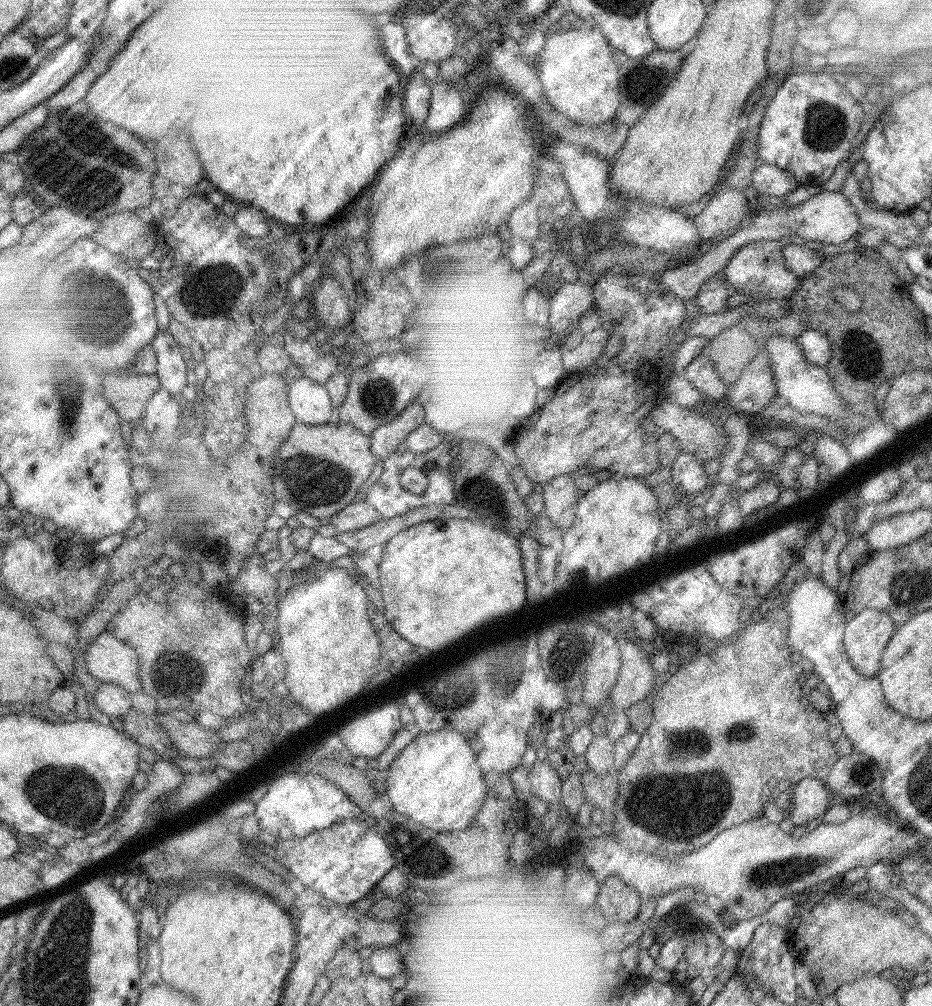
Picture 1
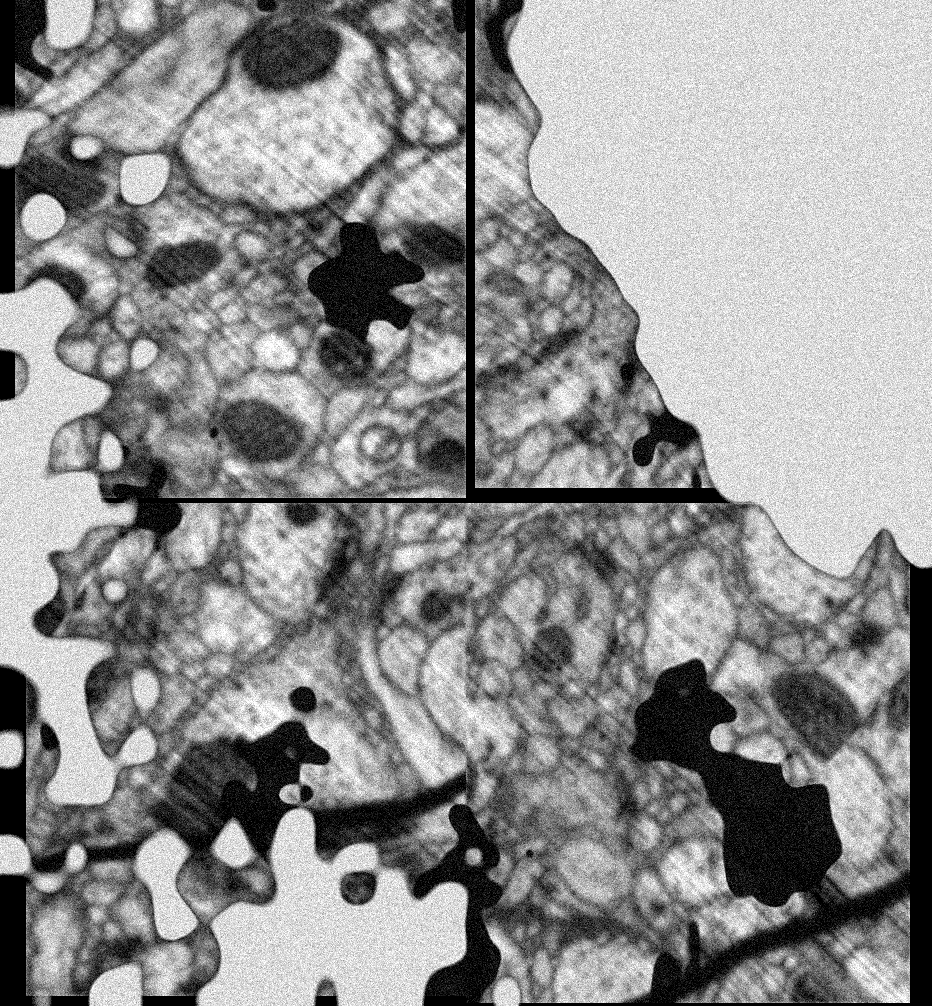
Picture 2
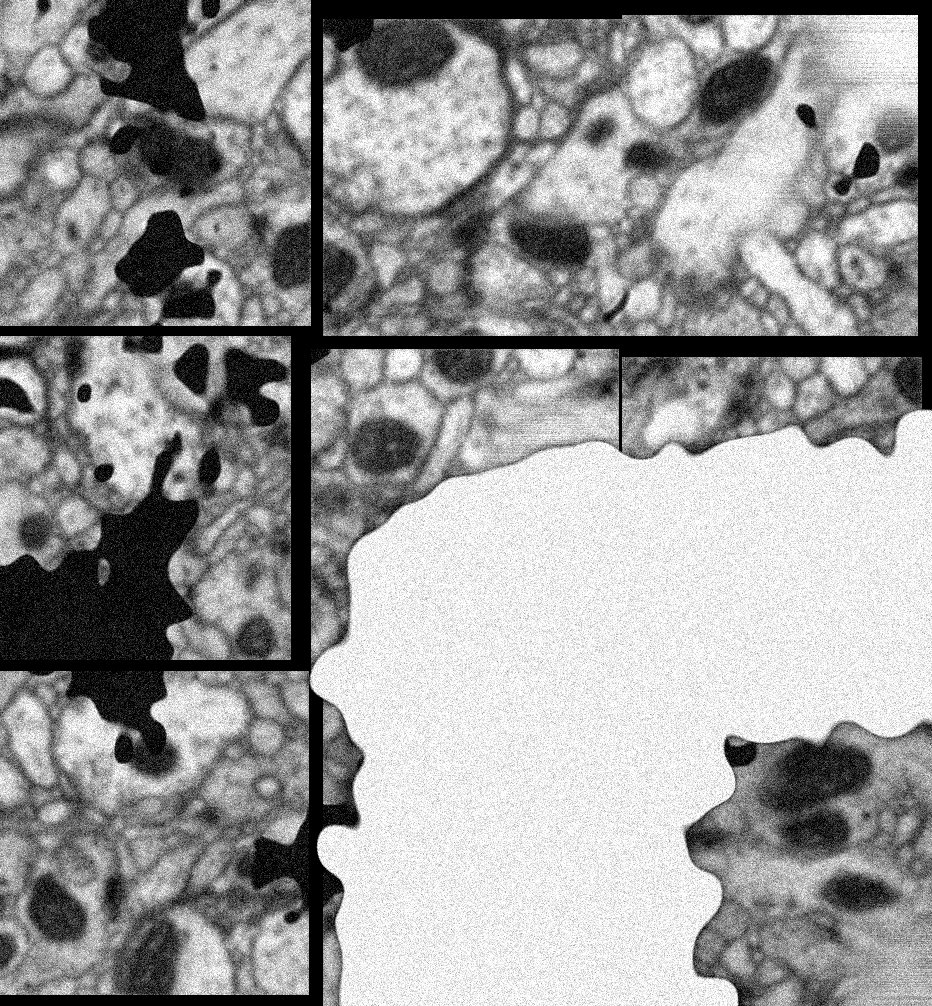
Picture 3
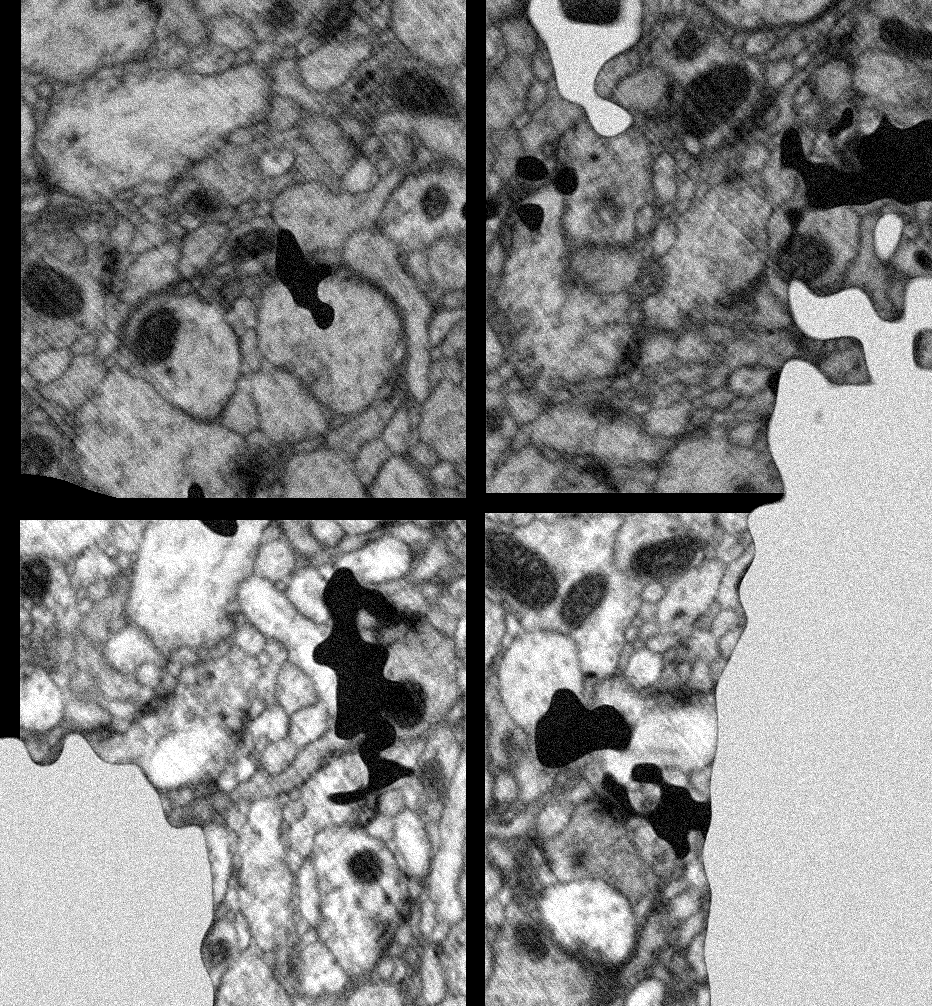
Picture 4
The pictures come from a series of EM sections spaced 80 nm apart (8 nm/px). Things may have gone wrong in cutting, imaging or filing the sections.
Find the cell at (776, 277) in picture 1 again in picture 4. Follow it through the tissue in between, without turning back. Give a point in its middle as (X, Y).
(309, 593)

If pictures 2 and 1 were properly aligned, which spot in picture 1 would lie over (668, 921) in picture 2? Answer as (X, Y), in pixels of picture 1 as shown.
(270, 862)

